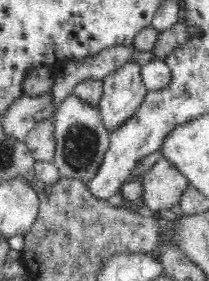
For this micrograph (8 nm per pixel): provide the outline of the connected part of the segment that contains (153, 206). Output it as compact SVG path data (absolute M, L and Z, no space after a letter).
M166 156L159 158L142 178L145 185L143 201L151 211L169 210L180 202L183 192L190 187L189 179Z

